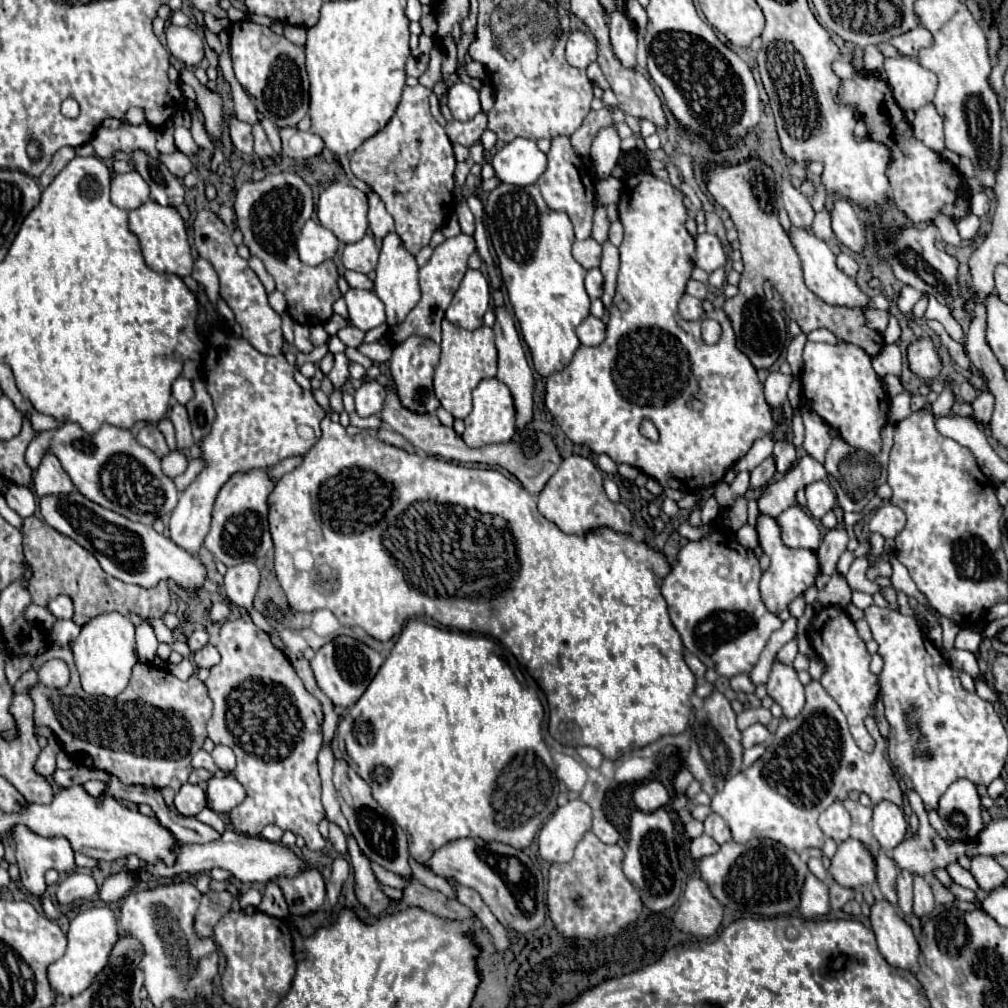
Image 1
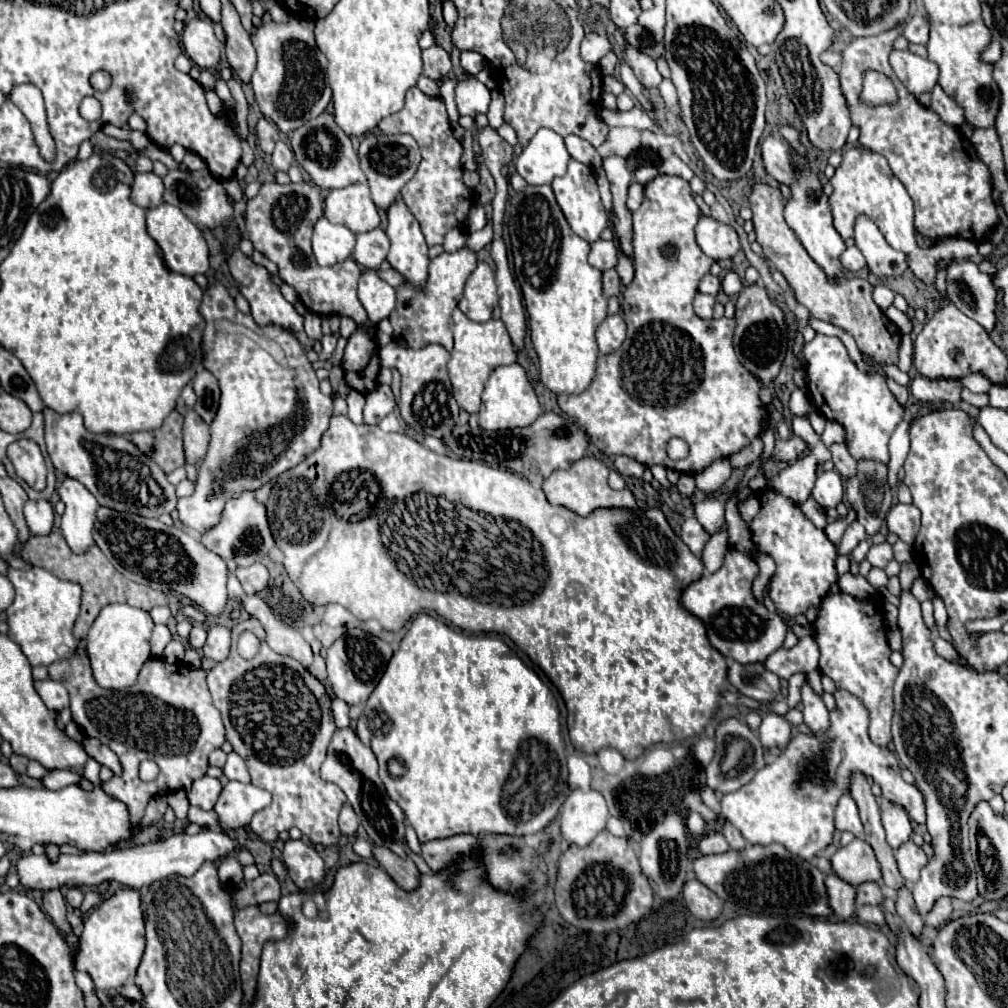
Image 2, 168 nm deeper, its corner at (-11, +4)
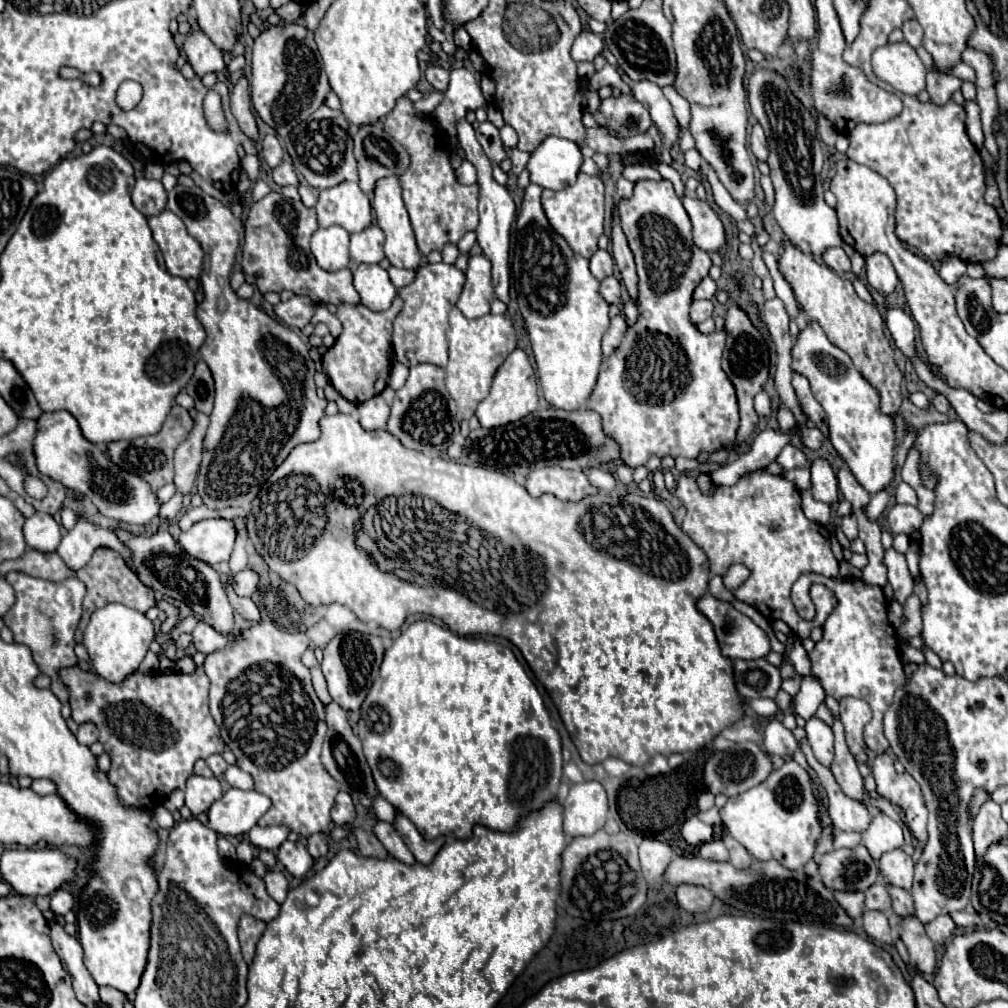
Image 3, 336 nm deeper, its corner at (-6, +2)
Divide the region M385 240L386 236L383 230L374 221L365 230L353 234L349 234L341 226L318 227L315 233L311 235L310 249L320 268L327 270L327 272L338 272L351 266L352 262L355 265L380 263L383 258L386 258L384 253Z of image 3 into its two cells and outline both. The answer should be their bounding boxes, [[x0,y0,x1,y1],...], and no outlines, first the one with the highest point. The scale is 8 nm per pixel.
[[349,222,386,264],[310,226,352,272]]

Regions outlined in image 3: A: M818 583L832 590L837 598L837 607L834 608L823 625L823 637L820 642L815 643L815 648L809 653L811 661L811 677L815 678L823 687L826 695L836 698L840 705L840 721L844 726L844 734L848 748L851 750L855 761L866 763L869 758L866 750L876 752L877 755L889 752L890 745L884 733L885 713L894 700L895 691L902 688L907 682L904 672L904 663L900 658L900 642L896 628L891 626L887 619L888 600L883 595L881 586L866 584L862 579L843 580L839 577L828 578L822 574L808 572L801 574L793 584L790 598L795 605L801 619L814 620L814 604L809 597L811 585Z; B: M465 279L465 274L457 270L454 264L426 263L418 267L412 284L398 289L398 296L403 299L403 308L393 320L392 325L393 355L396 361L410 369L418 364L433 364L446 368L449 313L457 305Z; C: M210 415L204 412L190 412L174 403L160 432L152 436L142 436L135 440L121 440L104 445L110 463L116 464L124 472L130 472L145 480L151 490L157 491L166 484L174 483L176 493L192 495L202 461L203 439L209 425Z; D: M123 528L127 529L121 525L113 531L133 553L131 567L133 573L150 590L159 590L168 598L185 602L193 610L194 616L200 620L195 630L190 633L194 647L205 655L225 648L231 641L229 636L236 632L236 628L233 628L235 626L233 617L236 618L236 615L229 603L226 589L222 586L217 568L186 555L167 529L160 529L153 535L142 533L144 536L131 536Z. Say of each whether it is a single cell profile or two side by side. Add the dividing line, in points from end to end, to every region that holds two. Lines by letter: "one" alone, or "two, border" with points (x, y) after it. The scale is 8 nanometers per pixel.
A: two, border (838, 700), (851, 696), (862, 699), (868, 706), (869, 718), (862, 729), (866, 749)
B: one
C: two, border (193, 414), (192, 430), (173, 452), (174, 482)
D: two, border (200, 621), (208, 623), (222, 634), (229, 635)

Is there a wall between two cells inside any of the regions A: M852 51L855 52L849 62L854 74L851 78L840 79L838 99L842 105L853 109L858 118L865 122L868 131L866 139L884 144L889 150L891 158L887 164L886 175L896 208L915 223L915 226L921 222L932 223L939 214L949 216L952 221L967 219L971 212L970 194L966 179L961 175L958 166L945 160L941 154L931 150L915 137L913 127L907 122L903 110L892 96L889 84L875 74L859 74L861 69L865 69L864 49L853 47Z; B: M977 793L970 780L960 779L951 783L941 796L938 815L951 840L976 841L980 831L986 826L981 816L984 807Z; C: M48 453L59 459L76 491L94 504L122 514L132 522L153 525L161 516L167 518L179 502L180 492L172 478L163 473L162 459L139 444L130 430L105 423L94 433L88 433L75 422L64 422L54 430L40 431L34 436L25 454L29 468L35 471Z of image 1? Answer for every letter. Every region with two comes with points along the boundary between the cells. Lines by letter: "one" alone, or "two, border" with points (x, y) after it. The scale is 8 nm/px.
A: one
B: one
C: one

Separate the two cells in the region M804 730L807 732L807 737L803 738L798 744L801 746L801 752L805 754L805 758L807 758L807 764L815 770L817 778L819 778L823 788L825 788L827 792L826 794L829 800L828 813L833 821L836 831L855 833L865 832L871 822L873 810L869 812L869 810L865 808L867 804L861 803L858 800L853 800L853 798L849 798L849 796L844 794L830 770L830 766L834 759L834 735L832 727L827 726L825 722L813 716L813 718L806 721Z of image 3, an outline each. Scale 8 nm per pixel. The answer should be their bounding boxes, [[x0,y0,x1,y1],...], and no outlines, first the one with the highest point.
[[804,716,834,767],[799,738,873,833]]

